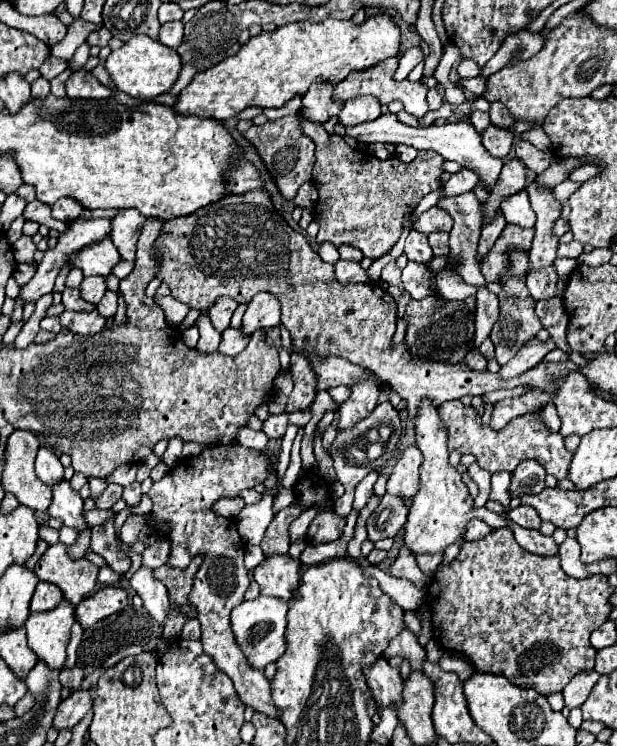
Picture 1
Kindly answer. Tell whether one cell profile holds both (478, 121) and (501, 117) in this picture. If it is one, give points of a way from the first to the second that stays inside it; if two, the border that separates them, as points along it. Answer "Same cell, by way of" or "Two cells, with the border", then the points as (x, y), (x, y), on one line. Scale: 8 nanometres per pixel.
Two cells, with the border (488, 112), (492, 124)

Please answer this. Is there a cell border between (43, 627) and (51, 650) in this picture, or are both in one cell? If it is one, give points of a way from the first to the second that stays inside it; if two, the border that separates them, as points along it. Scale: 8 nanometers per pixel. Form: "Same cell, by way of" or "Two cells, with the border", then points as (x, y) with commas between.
Same cell, by way of (41, 641)

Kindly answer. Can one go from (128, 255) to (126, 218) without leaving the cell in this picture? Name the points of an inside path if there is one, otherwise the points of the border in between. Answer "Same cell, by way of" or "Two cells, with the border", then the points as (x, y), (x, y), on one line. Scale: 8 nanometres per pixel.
Same cell, by way of (126, 237)

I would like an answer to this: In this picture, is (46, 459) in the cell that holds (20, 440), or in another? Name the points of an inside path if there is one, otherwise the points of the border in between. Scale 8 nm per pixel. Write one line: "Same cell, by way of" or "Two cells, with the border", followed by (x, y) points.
Two cells, with the border (42, 444), (40, 446), (39, 452), (36, 454), (34, 470), (37, 474), (37, 477), (45, 485), (48, 485), (50, 488), (52, 488)

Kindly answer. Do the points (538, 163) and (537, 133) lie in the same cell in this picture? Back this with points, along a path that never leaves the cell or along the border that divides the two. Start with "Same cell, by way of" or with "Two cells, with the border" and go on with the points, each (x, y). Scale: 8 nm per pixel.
Two cells, with the border (522, 138), (525, 141), (529, 141), (529, 143), (532, 143), (535, 147), (537, 147), (537, 149), (539, 149), (539, 151), (551, 151)

